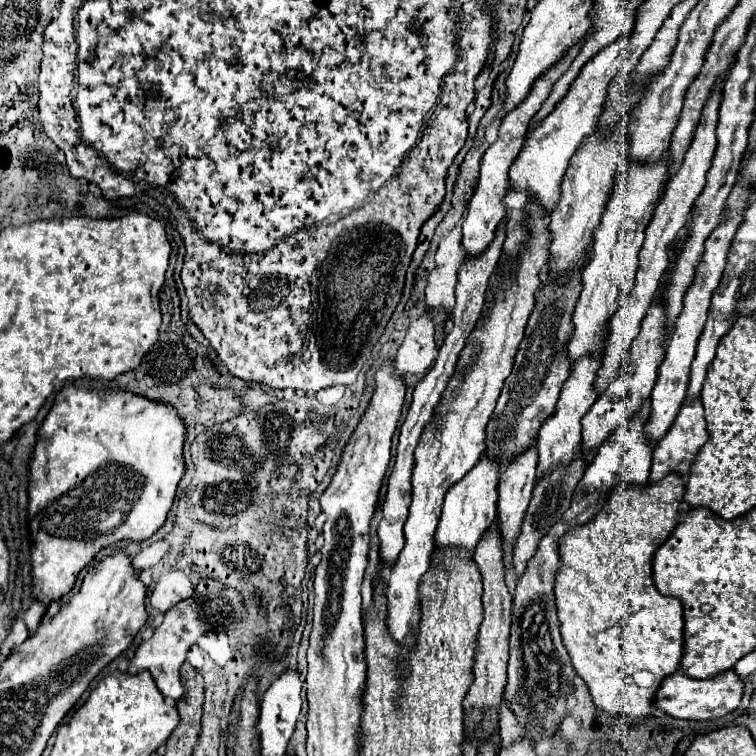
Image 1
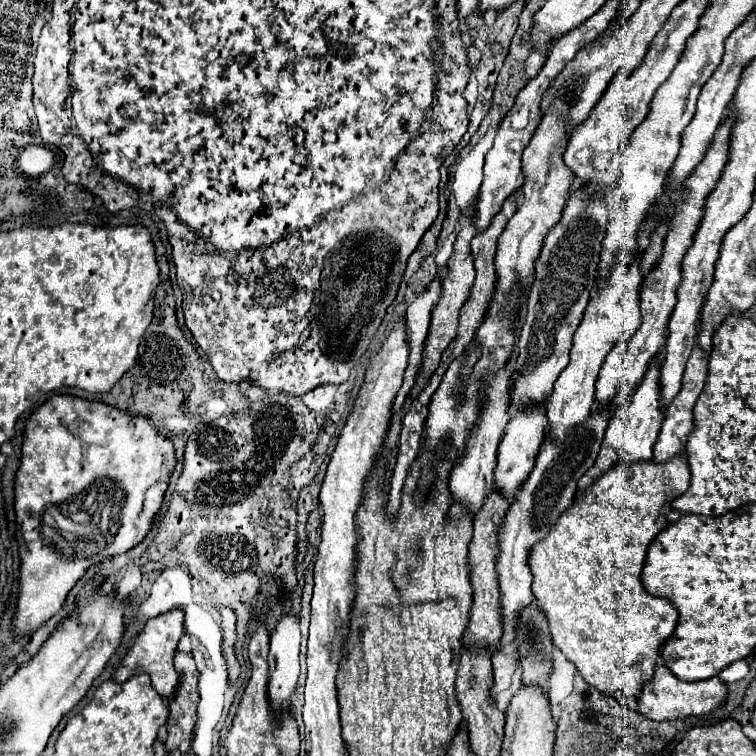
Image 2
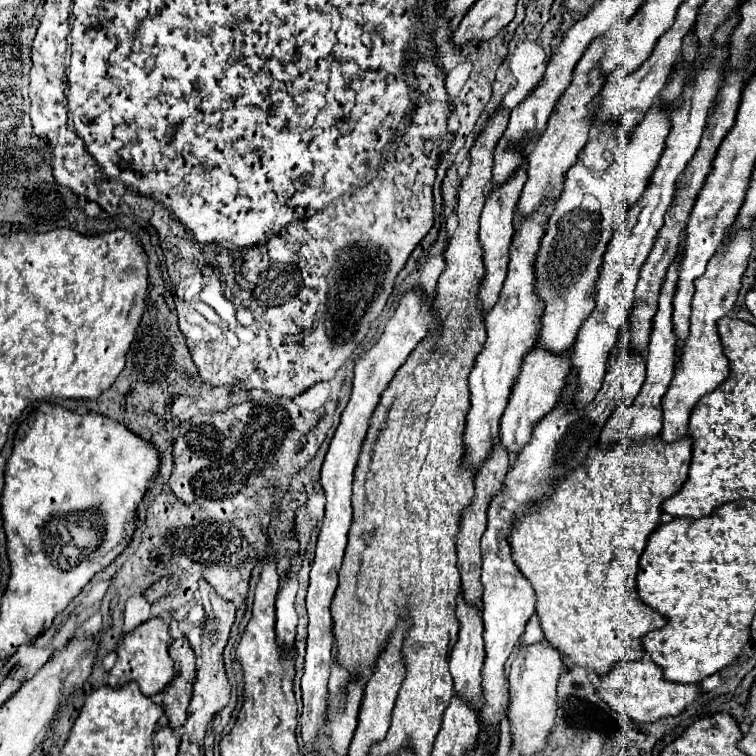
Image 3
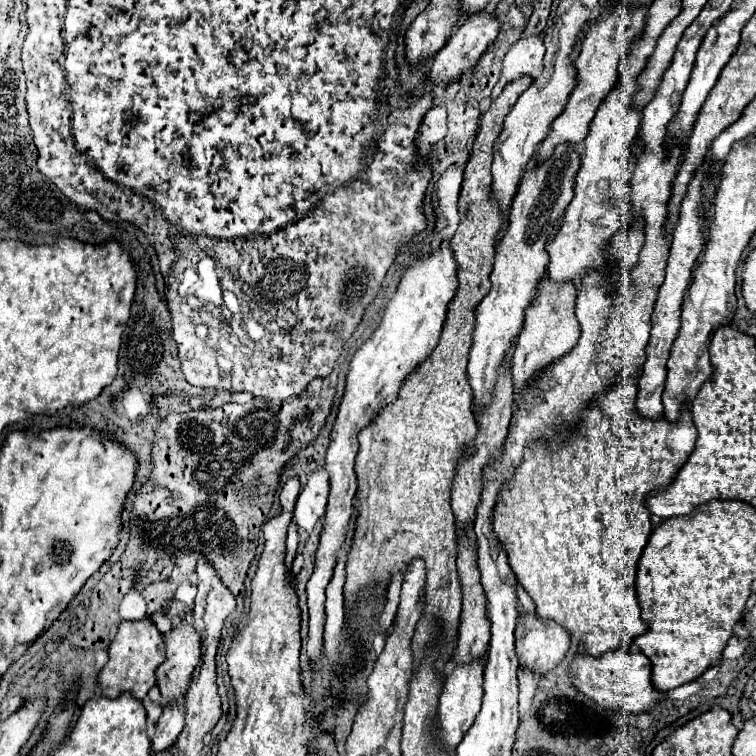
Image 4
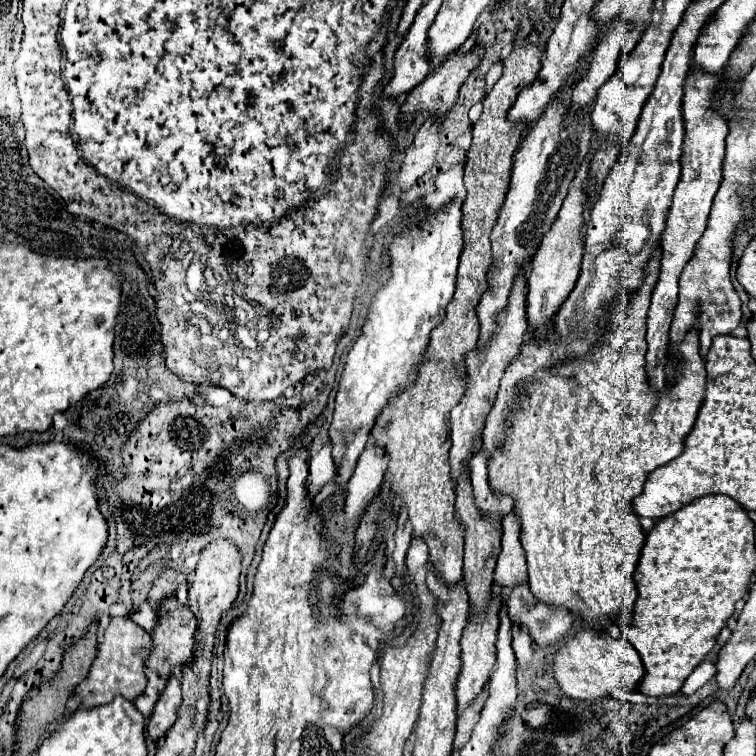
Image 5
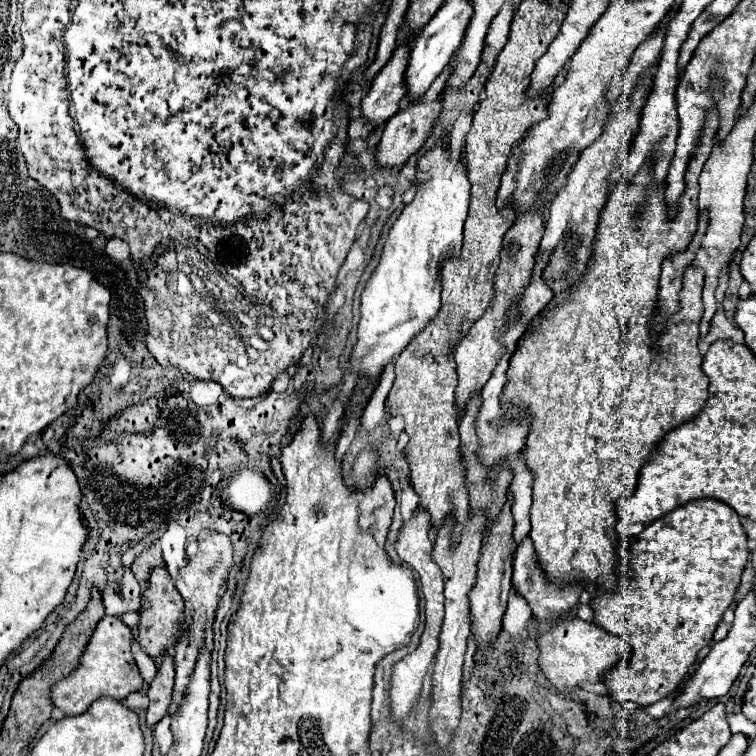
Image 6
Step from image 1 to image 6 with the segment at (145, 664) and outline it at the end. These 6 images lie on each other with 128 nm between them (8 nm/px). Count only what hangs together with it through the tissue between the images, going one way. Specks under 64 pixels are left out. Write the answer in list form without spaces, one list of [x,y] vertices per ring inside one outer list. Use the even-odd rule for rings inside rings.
[[[104,616],[96,632],[92,634],[92,640],[88,642],[84,656],[80,658],[80,668],[76,668],[76,672],[72,672],[68,680],[60,680],[54,684],[52,688],[54,706],[64,710],[66,716],[76,716],[86,712],[90,704],[102,696],[124,700],[128,694],[138,692],[144,680],[140,676],[140,670],[134,662],[134,654],[130,650],[132,642],[134,642],[132,630],[118,616]]]

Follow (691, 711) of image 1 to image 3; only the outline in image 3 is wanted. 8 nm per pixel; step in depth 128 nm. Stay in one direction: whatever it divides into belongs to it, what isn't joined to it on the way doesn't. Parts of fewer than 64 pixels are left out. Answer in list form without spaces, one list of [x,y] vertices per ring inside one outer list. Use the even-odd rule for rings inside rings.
[[[648,656],[638,662],[618,662],[610,674],[600,676],[600,686],[596,692],[602,700],[606,700],[608,706],[612,706],[612,710],[636,722],[656,722],[666,716],[678,716],[702,696],[698,684],[678,684],[666,680],[662,668]]]

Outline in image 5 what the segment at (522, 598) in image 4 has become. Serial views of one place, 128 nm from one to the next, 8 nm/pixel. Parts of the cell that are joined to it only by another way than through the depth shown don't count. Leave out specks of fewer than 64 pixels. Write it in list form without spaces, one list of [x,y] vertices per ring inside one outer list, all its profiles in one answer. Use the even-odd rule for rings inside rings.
[[[514,512],[504,518],[504,536],[502,536],[502,552],[498,556],[496,572],[494,572],[494,584],[502,586],[504,590],[512,590],[520,584],[528,582],[528,570],[526,570],[526,556],[520,546],[520,532],[518,524],[514,520]]]

